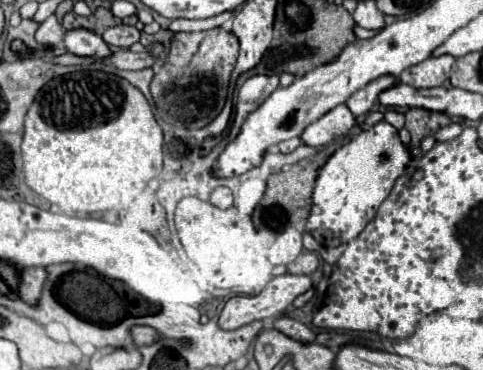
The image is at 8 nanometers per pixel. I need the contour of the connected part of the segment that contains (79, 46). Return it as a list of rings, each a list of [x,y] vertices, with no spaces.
[[[74,29],[74,31],[66,31],[64,35],[64,45],[70,53],[78,55],[78,57],[108,57],[108,53],[112,53],[112,49],[106,45],[106,41],[86,29]]]

